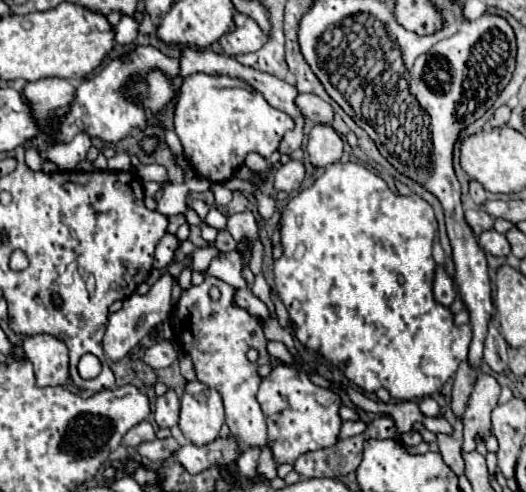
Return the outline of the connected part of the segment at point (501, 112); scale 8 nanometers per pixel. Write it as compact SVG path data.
M504 105L504 107L498 107L494 111L494 117L490 119L490 125L492 127L504 127L508 123L508 119L510 119L510 109Z

